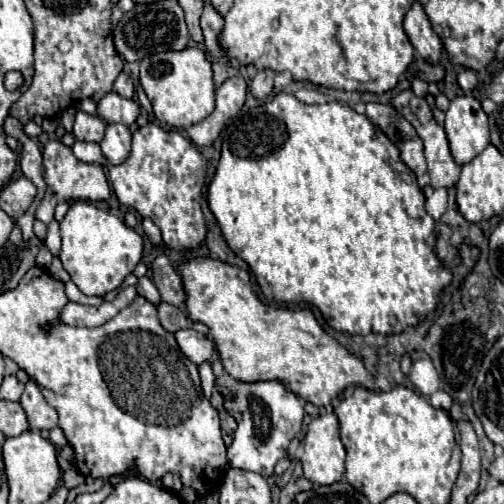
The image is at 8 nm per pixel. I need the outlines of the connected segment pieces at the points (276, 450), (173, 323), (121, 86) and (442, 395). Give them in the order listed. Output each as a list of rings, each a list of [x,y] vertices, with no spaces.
[[[237,382],[233,388],[215,384],[215,392],[225,398],[223,406],[237,422],[233,442],[227,448],[229,466],[257,474],[273,474],[273,466],[285,456],[289,442],[301,430],[305,416],[301,400],[281,382]]]
[[[161,302],[157,306],[157,312],[159,312],[159,320],[161,320],[161,326],[167,330],[167,332],[177,332],[177,330],[183,330],[189,326],[189,318],[187,314],[173,306],[173,304],[167,304],[167,302]]]
[[[121,72],[121,74],[117,76],[117,80],[115,80],[115,84],[113,84],[113,90],[115,90],[117,94],[125,96],[125,98],[133,98],[133,96],[135,96],[135,84],[133,84],[133,80],[129,78],[129,74],[125,74],[125,72]]]
[[[435,392],[431,398],[429,398],[429,402],[431,402],[431,406],[433,408],[441,408],[441,410],[445,410],[445,412],[449,412],[449,408],[451,408],[451,396],[447,394],[447,392]]]

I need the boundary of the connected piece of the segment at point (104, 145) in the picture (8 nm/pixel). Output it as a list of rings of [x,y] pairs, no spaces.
[[[107,124],[105,138],[101,140],[101,150],[105,158],[113,164],[123,162],[131,150],[131,132],[125,124]]]

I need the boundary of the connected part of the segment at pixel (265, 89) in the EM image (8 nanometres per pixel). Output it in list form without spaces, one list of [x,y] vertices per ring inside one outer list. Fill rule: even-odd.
[[[261,70],[261,72],[257,72],[257,76],[251,80],[251,86],[249,86],[251,94],[253,94],[257,100],[267,98],[267,96],[271,94],[271,90],[273,90],[273,78],[275,78],[275,74],[273,74],[271,70]]]

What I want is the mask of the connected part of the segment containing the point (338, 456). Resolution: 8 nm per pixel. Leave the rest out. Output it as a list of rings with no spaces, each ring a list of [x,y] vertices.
[[[323,414],[309,422],[307,434],[303,438],[303,454],[301,454],[301,466],[307,480],[315,484],[333,484],[343,478],[345,472],[345,448],[339,438],[339,422],[335,414]]]

